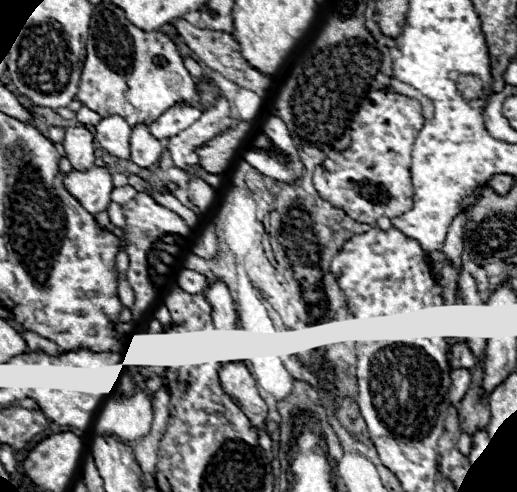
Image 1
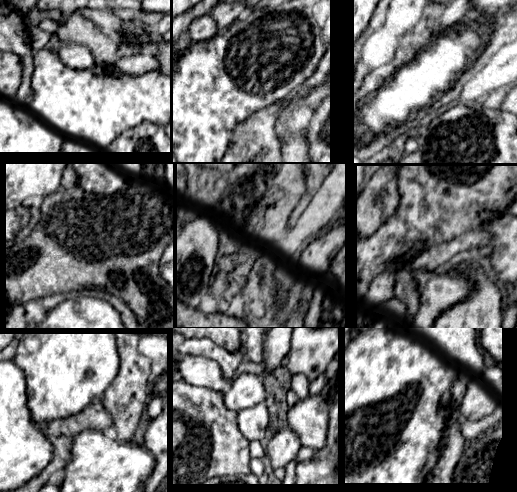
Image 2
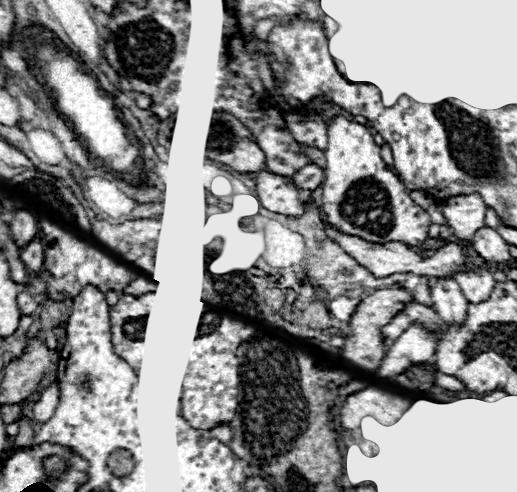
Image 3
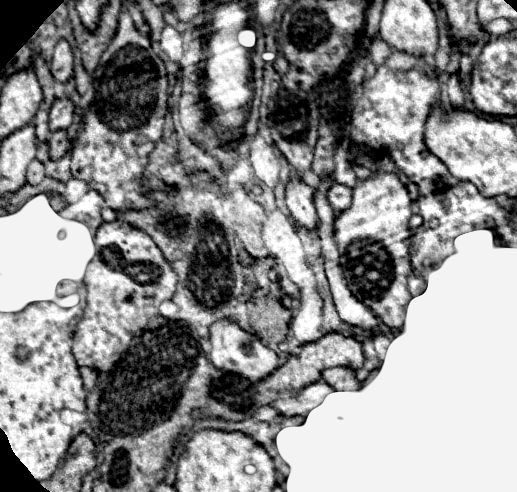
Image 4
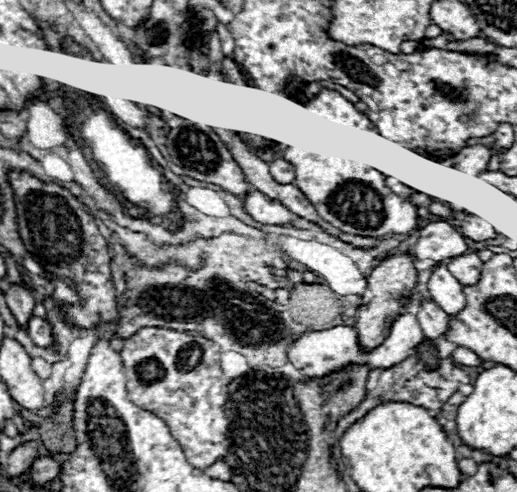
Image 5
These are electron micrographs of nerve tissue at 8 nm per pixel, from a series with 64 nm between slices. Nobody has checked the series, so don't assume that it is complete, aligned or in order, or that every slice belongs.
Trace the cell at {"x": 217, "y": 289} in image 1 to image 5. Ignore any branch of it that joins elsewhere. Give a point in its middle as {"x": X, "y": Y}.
{"x": 265, "y": 210}

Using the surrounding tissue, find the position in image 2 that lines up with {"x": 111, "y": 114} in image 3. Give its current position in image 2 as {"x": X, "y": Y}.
{"x": 397, "y": 120}

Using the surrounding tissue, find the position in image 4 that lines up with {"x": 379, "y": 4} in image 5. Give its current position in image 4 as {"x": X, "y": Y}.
{"x": 505, "y": 152}

